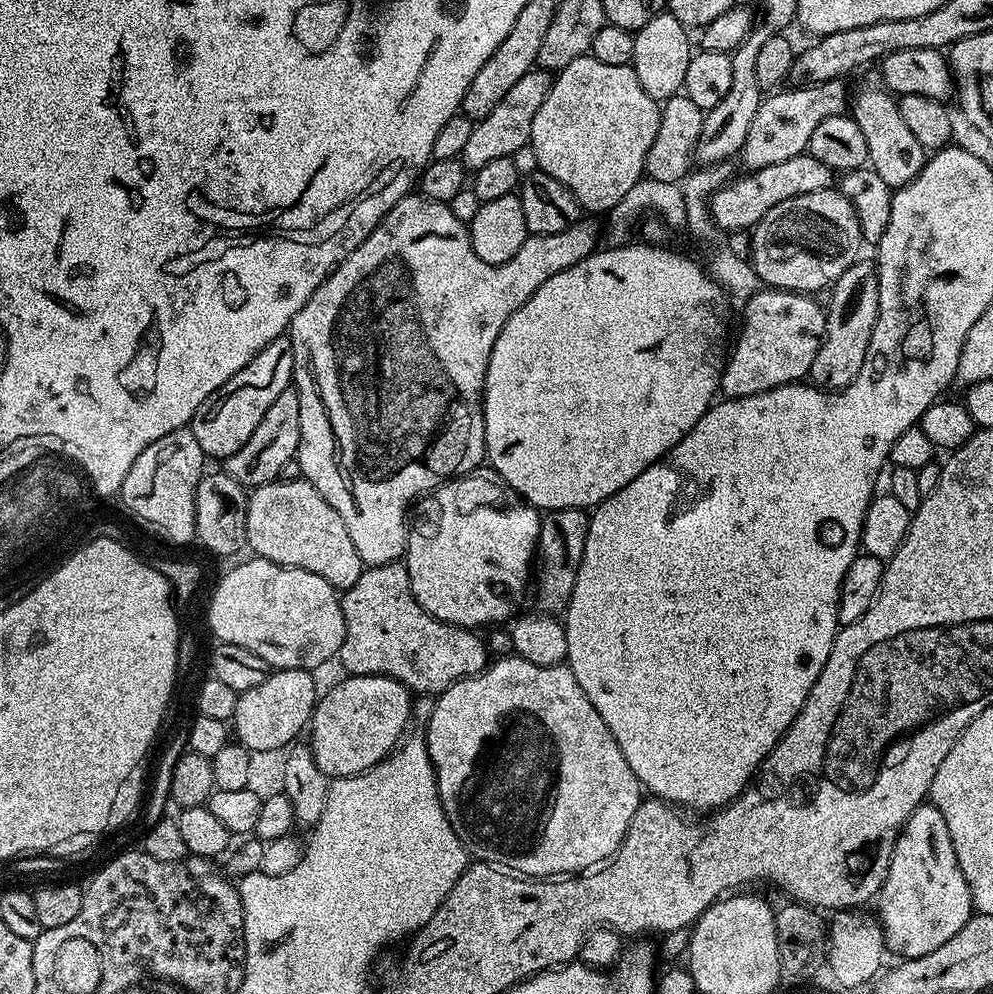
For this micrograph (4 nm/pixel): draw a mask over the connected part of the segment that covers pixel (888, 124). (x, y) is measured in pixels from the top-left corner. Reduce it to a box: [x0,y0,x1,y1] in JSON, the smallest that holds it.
[850,87,926,190]

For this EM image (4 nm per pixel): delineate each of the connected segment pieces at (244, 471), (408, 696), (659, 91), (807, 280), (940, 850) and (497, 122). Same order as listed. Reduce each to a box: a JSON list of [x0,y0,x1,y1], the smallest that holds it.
[[223,386,301,490],[310,675,413,778],[631,11,694,102],[750,187,862,294],[878,802,974,958],[459,70,553,170]]

